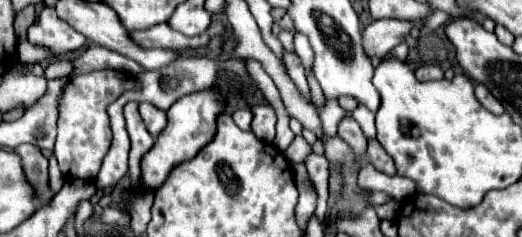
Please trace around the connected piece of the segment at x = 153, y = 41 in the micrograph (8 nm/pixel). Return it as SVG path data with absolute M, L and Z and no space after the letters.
M213 21L209 31L199 35L199 37L185 37L173 29L169 29L167 23L161 25L153 25L145 31L129 31L131 39L139 45L139 47L165 47L165 49L181 49L181 47L203 47L209 43L209 37L215 33L223 33L223 23Z

